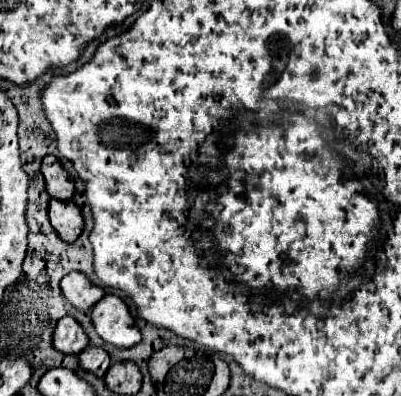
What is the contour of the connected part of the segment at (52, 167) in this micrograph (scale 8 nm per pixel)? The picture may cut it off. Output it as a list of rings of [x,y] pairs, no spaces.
[[[47,155],[43,159],[41,171],[47,181],[47,193],[55,199],[71,199],[75,193],[75,183],[71,181],[69,173],[63,169],[55,155]]]

